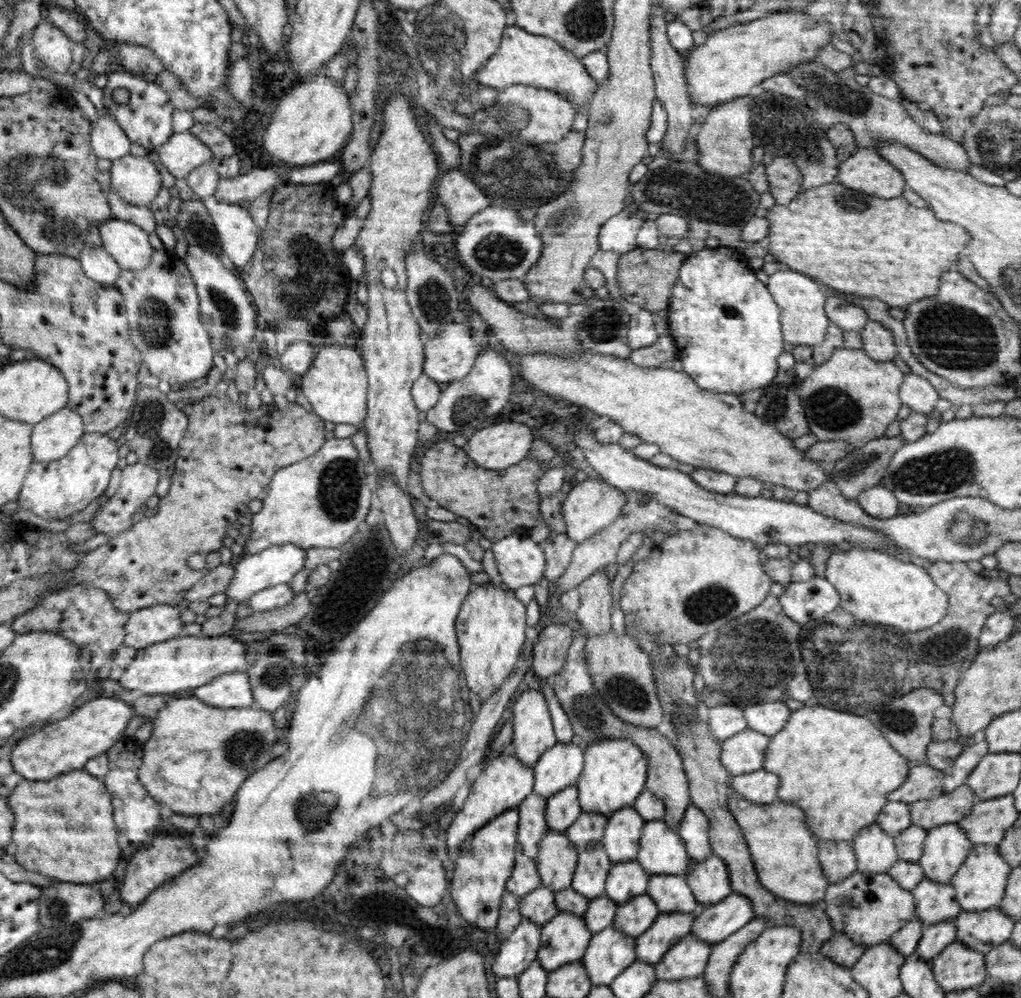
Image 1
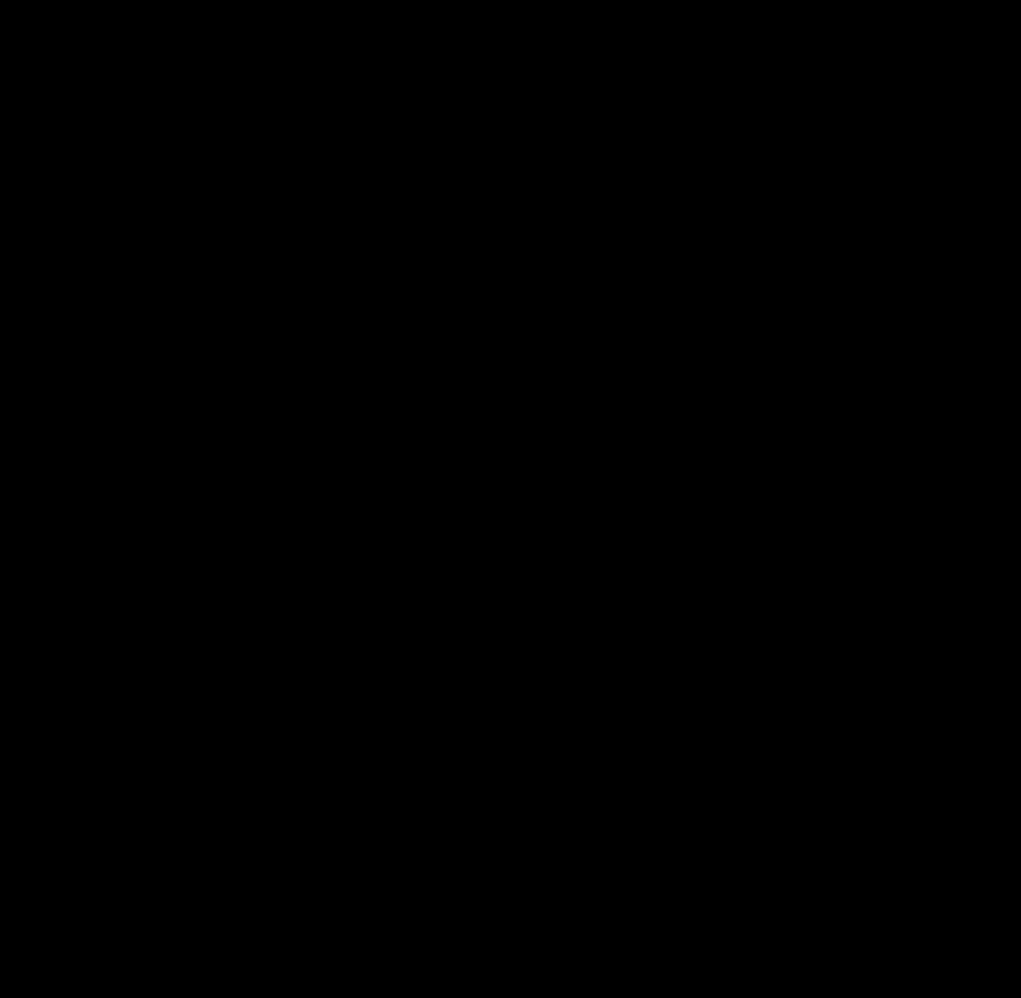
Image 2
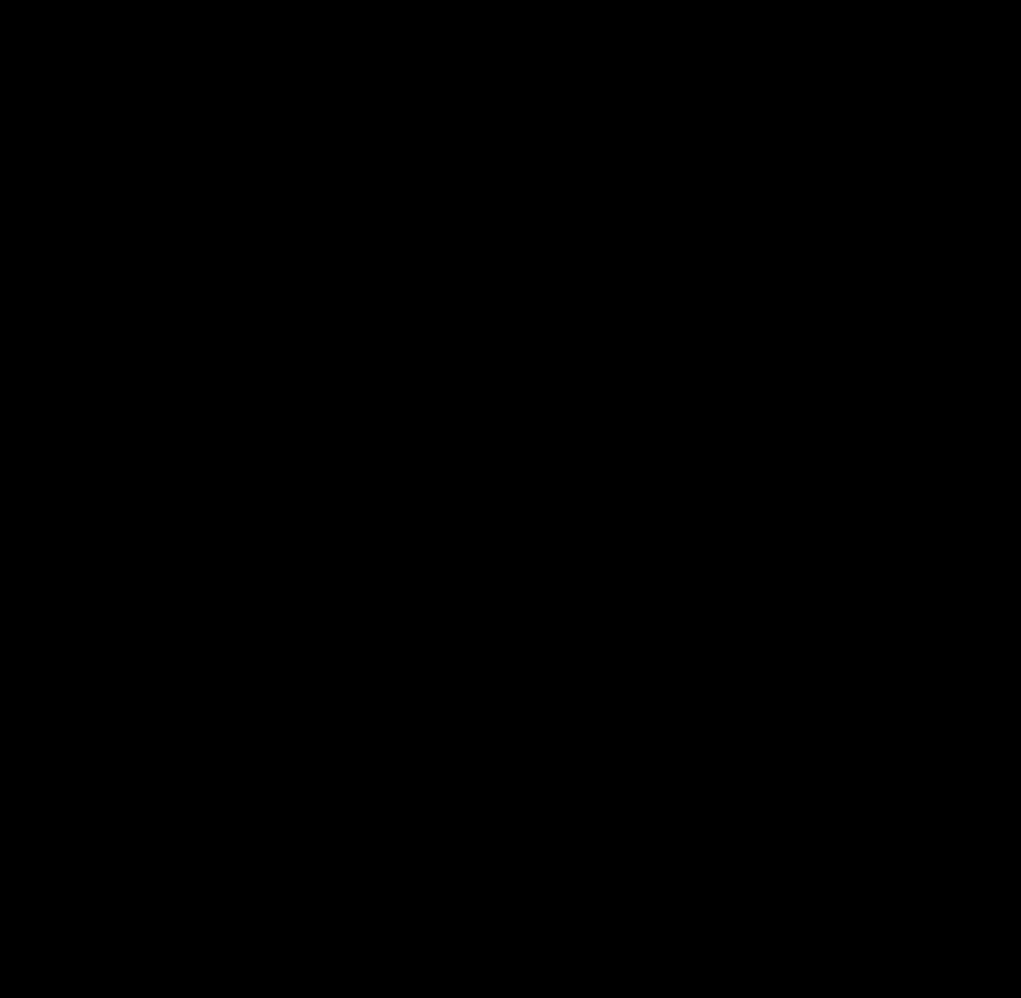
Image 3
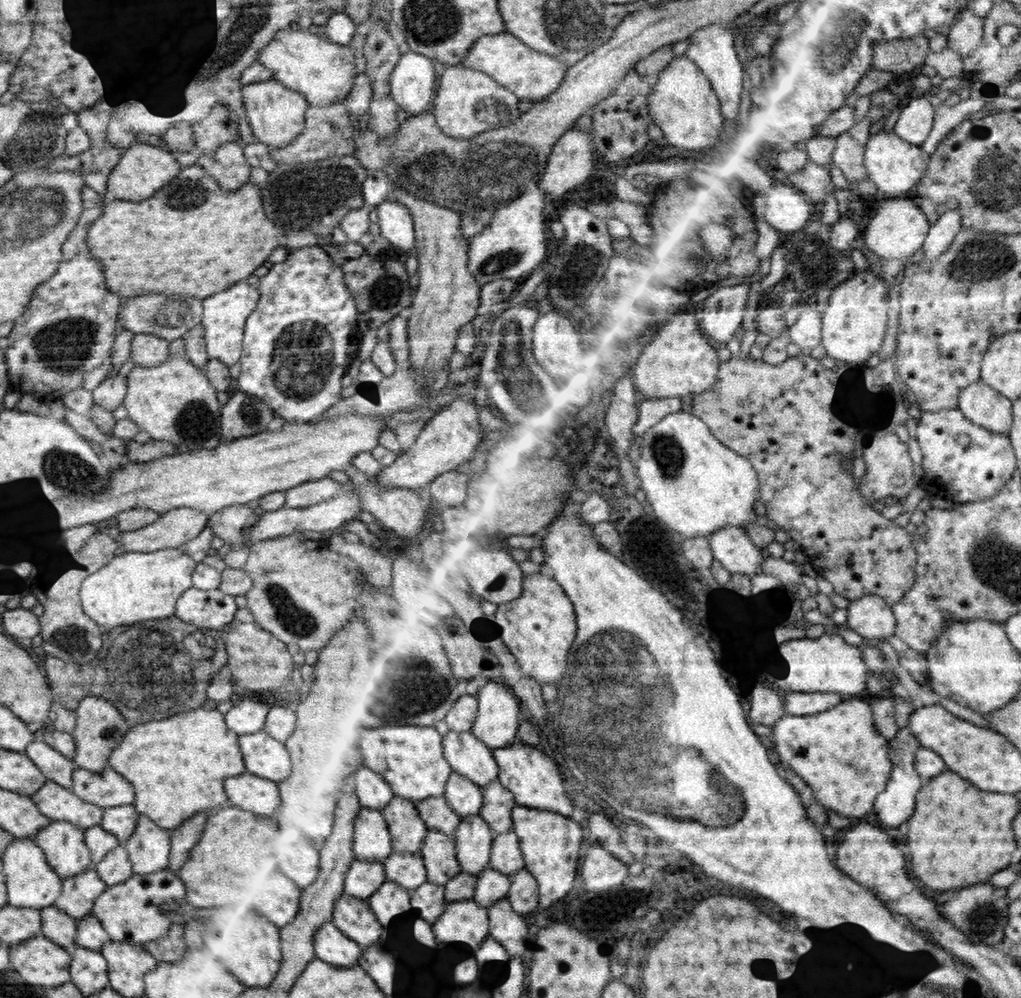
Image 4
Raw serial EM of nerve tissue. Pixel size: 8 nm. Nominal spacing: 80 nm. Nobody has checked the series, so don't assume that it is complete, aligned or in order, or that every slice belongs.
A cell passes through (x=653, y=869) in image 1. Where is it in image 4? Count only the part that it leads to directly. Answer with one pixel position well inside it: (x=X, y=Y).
(x=373, y=836)

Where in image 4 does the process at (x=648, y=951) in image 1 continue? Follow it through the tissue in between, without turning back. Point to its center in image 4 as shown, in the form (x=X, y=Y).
(x=353, y=915)

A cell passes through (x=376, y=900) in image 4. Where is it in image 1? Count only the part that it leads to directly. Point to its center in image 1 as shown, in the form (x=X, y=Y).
(x=632, y=917)

